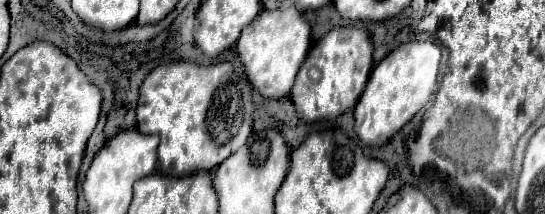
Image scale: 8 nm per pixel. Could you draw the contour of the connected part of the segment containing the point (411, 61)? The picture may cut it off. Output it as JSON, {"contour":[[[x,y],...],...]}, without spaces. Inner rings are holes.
{"contour":[[[424,40],[424,42],[406,42],[392,50],[370,74],[370,80],[354,108],[356,118],[356,134],[362,142],[370,146],[384,146],[406,122],[418,114],[426,102],[430,100],[432,92],[436,90],[438,78],[438,64],[440,64],[440,48],[438,44]]]}

